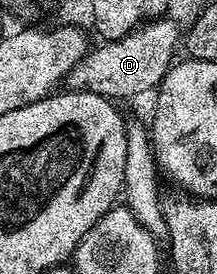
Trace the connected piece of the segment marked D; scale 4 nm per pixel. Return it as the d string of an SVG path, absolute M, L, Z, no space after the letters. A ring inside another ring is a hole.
M166 19L151 20L124 38L99 43L99 48L91 47L85 58L76 62L76 66L72 66L72 70L66 75L65 87L72 92L95 92L115 102L123 102L122 100L128 99L129 96L142 96L145 92L153 93L166 76L171 64L175 63L174 51L177 48L179 51L180 48L180 28L178 32L177 22Z

